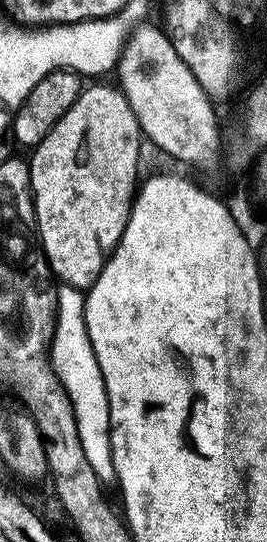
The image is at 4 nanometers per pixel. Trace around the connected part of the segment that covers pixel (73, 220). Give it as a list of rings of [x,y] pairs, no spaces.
[[[95,81],[92,87],[87,85],[82,88],[73,105],[49,129],[48,135],[33,147],[29,158],[31,193],[35,197],[33,223],[39,226],[41,250],[47,256],[52,276],[60,279],[60,284],[80,289],[89,289],[95,284],[123,236],[137,189],[141,158],[141,132],[137,117],[122,90],[103,82],[107,81]]]

